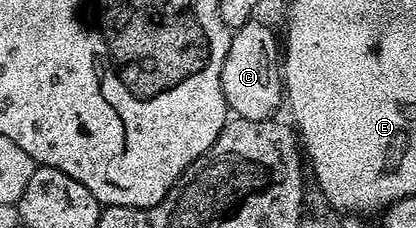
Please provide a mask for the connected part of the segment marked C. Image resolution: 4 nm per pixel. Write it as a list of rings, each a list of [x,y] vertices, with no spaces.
[[[252,21],[234,28],[229,53],[225,53],[225,65],[221,65],[221,89],[228,108],[240,119],[270,119],[279,103],[281,107],[285,99],[281,47],[275,44],[275,35],[265,24]]]

